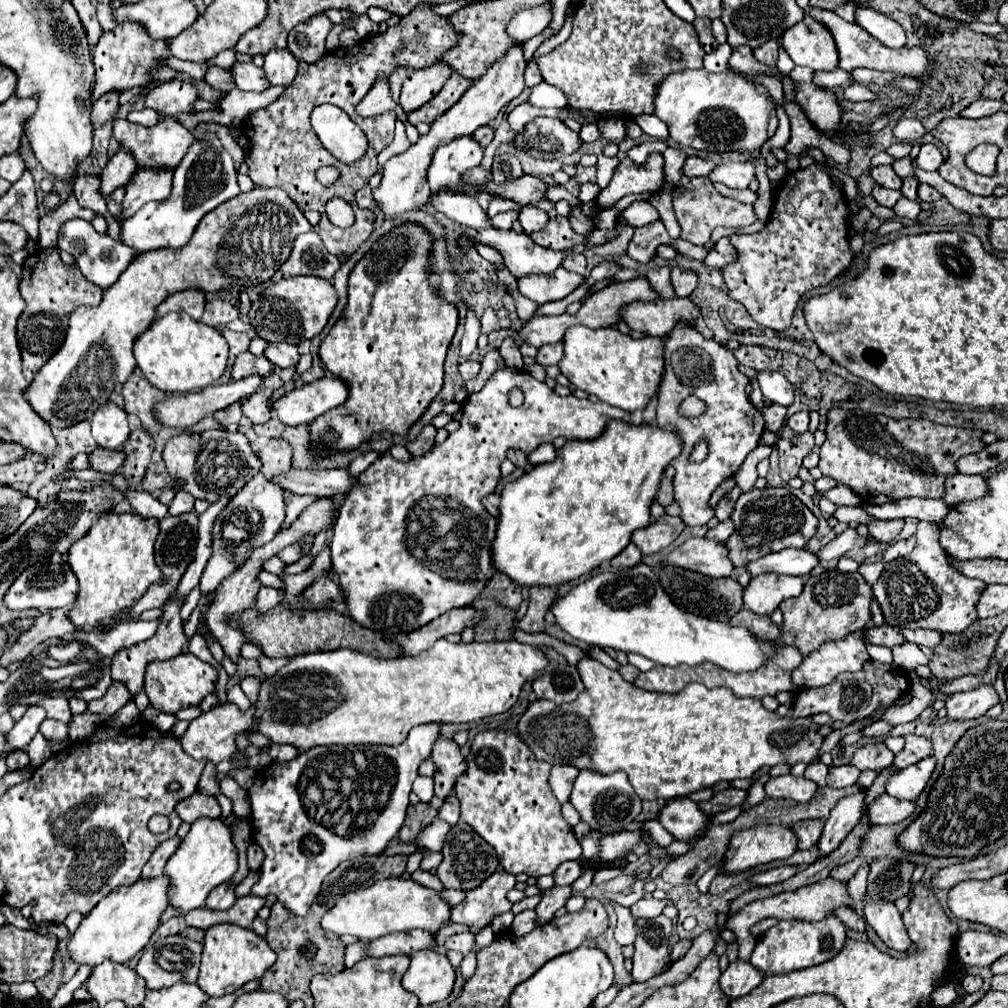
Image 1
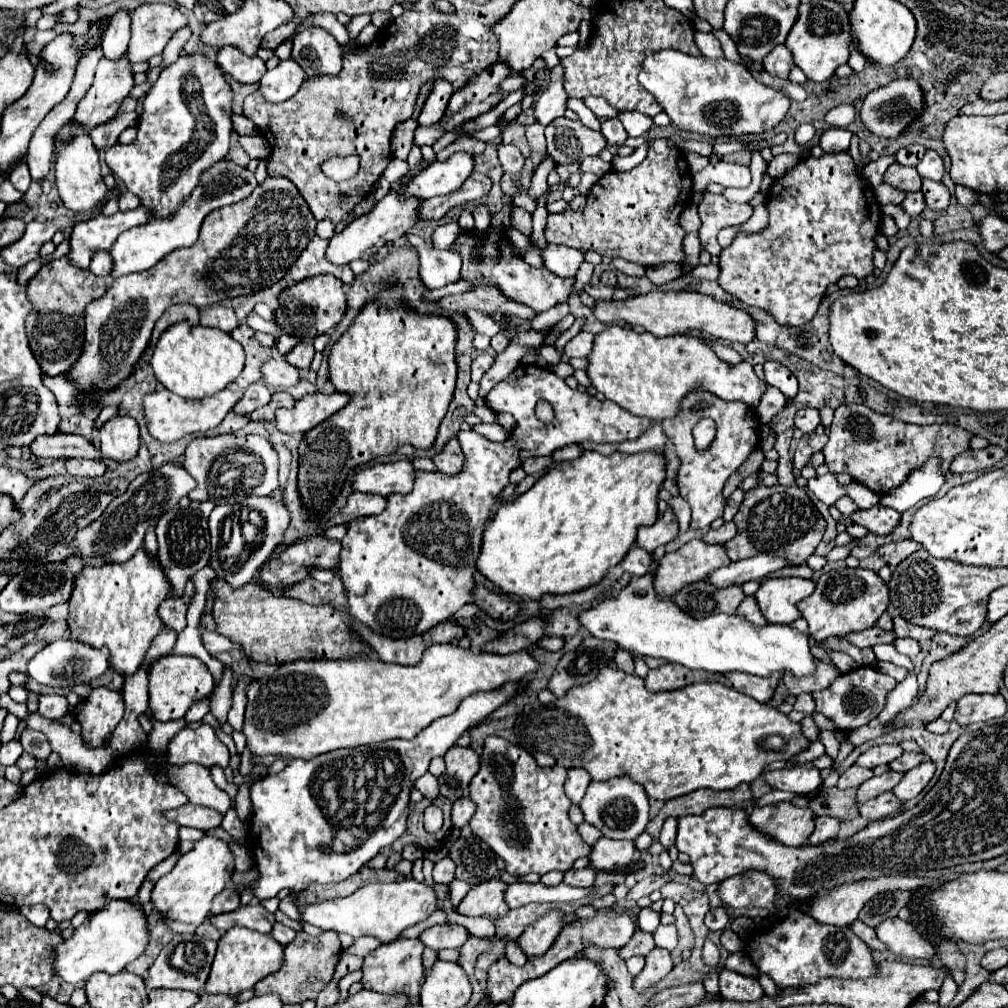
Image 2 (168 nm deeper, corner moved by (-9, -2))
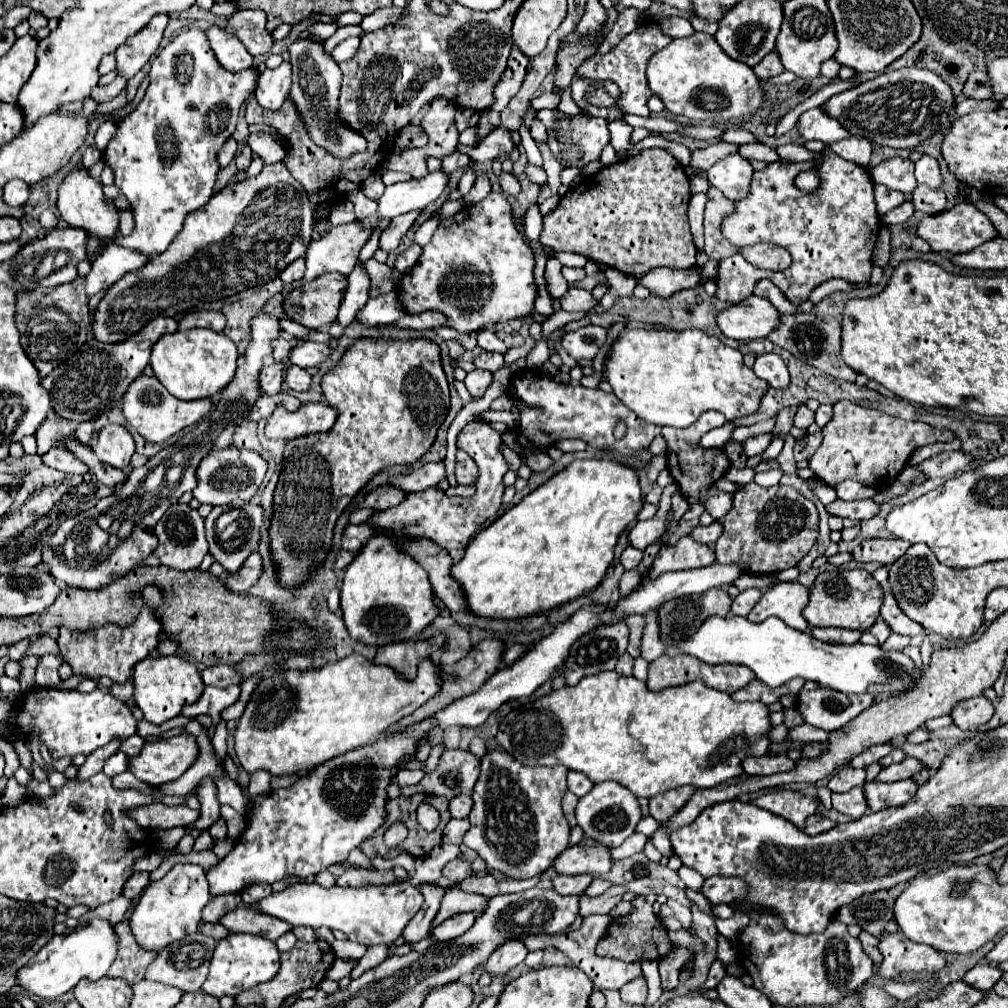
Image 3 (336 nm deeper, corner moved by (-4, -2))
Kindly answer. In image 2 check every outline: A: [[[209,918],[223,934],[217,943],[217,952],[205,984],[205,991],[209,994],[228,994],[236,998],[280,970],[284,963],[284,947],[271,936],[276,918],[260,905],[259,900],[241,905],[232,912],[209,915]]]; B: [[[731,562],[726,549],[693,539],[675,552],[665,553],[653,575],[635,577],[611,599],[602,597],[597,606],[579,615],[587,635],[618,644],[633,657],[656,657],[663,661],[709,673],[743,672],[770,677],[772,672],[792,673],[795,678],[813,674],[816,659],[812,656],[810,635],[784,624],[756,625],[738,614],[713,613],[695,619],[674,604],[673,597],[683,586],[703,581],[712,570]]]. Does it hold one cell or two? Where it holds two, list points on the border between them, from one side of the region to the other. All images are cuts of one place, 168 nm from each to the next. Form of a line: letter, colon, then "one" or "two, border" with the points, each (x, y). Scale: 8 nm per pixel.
A: two, border (223, 935), (234, 926), (249, 927), (255, 931), (270, 935)
B: two, border (654, 574), (652, 585), (656, 595), (659, 598), (672, 599)

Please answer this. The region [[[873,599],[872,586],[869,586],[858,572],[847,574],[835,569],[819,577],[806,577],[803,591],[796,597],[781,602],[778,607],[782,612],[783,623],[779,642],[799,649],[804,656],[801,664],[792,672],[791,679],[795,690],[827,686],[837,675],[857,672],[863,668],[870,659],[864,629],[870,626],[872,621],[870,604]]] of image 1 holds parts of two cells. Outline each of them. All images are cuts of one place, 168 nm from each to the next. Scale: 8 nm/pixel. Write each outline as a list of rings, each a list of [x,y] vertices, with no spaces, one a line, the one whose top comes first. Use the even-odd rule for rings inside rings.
[[[835,569],[830,570],[829,574],[820,575],[819,577],[806,577],[803,591],[794,598],[784,600],[778,606],[783,616],[779,642],[793,646],[799,649],[803,656],[807,656],[820,648],[824,642],[843,640],[846,636],[853,635],[853,632],[870,626],[872,621],[870,604],[873,599],[872,586],[869,586],[858,572],[847,574]]]
[[[864,629],[853,632],[853,635],[846,636],[843,640],[824,642],[820,648],[804,656],[801,664],[793,669],[791,679],[794,689],[827,686],[837,675],[861,670],[869,659]]]

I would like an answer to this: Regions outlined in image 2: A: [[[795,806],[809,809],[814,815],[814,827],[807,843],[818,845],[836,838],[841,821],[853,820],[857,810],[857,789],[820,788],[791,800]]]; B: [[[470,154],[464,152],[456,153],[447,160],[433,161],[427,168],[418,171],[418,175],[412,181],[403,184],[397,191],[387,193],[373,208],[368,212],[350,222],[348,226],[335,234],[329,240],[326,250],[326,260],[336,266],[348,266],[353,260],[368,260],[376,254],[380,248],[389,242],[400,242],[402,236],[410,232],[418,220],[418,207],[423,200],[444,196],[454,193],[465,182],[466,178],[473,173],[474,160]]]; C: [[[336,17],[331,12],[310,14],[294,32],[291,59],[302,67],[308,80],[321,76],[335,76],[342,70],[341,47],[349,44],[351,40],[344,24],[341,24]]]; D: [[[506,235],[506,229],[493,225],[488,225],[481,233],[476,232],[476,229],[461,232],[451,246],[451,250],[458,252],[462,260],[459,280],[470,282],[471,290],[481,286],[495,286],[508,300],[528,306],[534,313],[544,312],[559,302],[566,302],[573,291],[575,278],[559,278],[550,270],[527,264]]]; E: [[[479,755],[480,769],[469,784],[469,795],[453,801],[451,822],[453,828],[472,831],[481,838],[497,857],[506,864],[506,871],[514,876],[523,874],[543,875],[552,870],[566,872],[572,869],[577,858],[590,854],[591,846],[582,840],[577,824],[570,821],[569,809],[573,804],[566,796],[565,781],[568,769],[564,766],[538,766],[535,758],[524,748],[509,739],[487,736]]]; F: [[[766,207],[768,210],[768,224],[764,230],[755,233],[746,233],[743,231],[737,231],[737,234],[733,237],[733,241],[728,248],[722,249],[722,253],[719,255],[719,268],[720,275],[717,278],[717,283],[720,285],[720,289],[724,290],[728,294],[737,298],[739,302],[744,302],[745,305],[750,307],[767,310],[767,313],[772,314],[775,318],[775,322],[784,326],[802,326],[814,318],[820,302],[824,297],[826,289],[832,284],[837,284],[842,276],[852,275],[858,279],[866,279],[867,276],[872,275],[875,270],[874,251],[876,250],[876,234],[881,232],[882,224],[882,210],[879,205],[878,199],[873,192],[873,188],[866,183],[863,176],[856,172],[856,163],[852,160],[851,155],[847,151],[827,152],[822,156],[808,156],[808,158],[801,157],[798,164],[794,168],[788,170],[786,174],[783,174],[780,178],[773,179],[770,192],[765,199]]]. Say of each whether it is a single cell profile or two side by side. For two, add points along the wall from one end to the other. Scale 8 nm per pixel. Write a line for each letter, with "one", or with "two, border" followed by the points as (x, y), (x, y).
A: two, border (814, 817), (829, 815), (836, 817), (840, 821)
B: two, border (403, 187), (398, 195), (400, 200), (405, 200), (409, 197), (422, 200)
C: two, border (293, 37), (310, 26), (322, 27), (337, 41), (340, 47)
D: one
E: two, border (468, 795), (476, 807), (467, 828)
F: one

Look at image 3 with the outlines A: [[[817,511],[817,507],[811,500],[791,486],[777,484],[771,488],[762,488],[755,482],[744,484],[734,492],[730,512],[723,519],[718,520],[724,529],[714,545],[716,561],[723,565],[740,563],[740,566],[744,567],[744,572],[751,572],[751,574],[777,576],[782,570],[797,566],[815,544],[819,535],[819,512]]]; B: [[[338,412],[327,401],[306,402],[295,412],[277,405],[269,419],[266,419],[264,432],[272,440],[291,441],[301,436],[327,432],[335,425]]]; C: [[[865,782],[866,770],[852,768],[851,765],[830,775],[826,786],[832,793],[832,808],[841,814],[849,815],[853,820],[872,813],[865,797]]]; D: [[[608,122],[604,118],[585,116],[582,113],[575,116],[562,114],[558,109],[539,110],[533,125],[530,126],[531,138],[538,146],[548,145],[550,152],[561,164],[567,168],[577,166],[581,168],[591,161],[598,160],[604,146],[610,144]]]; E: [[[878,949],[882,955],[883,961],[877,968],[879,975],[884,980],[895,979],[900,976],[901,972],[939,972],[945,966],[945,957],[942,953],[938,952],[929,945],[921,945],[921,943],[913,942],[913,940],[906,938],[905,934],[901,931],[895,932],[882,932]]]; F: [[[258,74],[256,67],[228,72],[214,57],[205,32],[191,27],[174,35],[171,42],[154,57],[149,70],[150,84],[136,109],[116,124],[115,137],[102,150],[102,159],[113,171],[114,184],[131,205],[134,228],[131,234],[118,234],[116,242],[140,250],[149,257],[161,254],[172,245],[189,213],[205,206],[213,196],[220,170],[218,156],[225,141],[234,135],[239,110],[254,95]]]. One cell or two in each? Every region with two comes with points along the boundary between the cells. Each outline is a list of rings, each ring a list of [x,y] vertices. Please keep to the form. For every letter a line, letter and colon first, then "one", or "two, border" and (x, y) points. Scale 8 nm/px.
A: one
B: one
C: two, border (863, 786), (857, 785), (844, 792), (832, 793)
D: two, border (536, 119), (540, 121), (546, 130), (546, 144)
E: one
F: one

